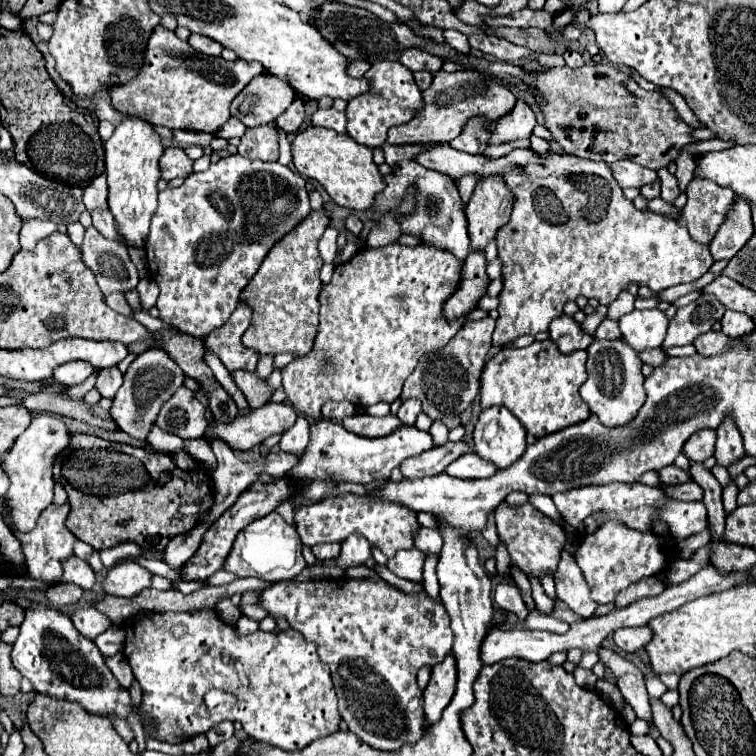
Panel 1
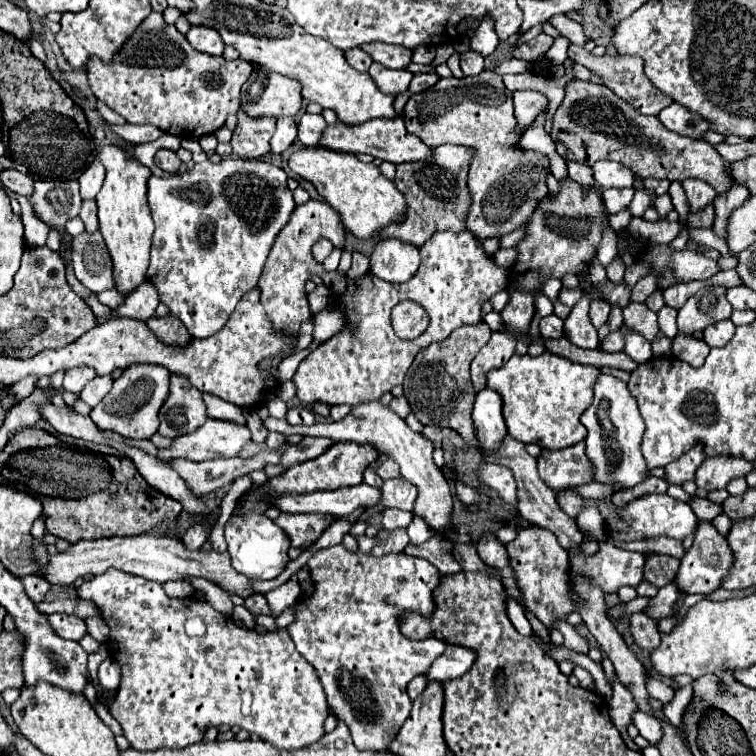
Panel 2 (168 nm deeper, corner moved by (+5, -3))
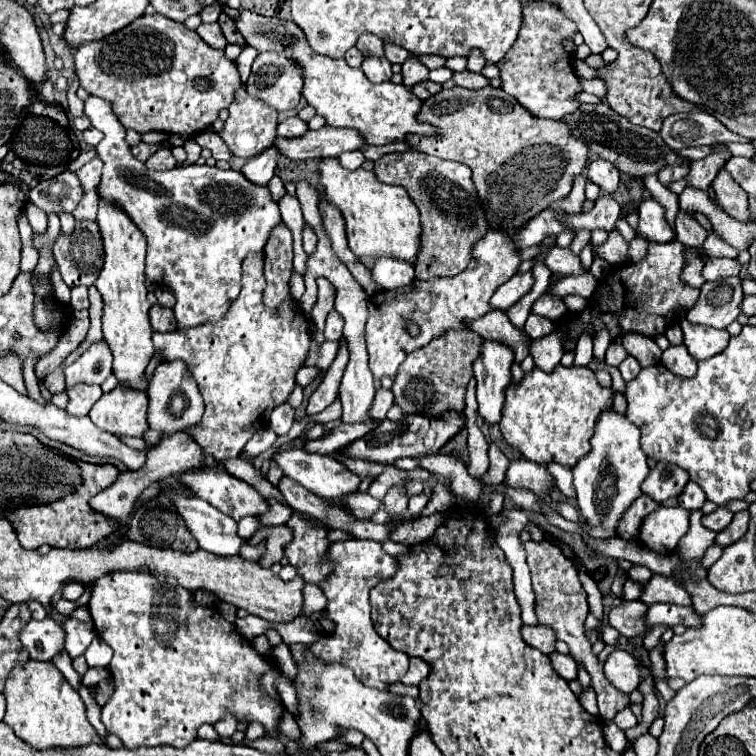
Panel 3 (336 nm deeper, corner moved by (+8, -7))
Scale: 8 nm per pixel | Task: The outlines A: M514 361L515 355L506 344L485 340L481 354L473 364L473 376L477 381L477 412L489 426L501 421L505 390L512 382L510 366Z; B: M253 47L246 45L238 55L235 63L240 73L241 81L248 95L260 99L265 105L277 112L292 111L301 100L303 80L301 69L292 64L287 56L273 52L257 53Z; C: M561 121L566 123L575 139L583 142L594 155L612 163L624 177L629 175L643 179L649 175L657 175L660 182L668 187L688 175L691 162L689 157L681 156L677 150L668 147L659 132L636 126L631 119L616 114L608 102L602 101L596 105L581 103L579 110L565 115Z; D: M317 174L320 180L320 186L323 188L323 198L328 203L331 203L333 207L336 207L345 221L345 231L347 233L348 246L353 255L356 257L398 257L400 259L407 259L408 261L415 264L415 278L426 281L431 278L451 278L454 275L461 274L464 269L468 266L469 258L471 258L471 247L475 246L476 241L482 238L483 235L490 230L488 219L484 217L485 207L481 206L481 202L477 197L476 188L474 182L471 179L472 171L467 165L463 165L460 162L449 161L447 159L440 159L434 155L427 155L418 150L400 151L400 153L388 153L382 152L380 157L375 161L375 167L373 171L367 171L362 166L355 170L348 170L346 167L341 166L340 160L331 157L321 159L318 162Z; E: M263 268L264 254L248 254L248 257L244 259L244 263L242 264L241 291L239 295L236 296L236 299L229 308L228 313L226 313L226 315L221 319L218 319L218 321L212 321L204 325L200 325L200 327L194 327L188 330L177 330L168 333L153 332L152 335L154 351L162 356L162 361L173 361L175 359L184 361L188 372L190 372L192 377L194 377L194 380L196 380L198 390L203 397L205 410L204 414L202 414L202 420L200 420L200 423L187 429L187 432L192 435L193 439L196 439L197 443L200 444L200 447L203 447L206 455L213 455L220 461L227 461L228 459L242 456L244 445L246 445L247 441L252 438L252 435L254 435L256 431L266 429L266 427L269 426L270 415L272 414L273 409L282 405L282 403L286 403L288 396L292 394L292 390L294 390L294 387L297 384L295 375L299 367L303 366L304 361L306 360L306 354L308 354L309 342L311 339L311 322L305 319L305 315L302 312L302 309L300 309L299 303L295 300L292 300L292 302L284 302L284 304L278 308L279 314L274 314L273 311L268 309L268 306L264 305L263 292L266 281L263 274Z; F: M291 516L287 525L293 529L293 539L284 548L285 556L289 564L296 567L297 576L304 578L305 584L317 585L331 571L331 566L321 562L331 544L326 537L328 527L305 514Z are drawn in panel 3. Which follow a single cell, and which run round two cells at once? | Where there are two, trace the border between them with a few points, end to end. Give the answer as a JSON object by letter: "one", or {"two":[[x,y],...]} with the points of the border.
{"A":"one","B":{"two":[[258,53],[251,65],[244,85]]},"C":{"two":[[688,164],[666,165],[656,174]]},"D":{"two":[[373,170],[379,180],[401,186],[418,211],[421,230],[415,263]]},"E":"one","F":"one"}

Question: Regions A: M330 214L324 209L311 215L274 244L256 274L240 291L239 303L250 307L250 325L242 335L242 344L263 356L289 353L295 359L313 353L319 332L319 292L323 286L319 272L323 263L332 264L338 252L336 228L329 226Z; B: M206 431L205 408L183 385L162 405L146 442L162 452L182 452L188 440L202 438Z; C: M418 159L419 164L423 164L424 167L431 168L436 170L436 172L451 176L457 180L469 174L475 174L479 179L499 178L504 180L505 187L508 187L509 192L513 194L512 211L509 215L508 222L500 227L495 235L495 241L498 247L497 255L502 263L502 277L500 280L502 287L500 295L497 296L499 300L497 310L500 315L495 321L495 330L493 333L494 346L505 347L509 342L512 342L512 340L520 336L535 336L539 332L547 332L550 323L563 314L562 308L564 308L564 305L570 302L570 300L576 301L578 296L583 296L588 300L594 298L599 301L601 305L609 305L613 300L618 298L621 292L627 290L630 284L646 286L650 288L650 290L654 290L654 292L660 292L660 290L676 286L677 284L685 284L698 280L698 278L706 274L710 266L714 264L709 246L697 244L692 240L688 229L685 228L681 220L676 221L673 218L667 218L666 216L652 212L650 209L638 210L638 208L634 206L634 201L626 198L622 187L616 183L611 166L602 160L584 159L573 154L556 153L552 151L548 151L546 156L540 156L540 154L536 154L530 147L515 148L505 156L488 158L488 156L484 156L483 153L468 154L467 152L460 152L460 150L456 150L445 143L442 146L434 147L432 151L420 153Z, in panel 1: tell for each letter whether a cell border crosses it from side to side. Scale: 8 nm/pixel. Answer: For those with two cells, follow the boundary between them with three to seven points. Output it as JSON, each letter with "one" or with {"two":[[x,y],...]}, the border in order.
{"A":{"two":[[329,226],[321,234],[316,244],[319,258],[323,262]]},"B":{"two":[[155,423],[162,429],[187,440]]},"C":"one"}

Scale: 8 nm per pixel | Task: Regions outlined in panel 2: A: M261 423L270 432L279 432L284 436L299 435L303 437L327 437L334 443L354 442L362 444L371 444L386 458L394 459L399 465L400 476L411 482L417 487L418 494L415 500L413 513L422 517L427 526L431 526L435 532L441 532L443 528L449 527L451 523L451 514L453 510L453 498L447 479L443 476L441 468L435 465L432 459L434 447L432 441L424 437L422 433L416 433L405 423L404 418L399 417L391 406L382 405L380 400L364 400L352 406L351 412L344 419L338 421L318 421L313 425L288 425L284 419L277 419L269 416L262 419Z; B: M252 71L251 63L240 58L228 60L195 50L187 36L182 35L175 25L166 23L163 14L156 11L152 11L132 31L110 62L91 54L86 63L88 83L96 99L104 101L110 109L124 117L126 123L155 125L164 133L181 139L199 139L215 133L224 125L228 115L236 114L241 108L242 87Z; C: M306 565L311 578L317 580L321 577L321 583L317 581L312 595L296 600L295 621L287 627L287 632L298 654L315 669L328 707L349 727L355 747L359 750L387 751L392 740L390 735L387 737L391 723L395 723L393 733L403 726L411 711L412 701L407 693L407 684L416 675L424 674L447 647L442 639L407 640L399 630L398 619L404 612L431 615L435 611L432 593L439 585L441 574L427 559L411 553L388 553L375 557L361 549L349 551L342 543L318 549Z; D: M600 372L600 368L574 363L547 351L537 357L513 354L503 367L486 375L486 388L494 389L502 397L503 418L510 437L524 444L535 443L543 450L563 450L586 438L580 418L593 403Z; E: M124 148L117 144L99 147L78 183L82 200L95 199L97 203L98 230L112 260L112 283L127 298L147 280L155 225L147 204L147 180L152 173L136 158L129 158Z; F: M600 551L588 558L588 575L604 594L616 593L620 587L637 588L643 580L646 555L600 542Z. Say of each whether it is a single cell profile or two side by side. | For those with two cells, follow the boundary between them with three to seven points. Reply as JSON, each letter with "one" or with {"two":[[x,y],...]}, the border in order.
{"A":"one","B":"one","C":"one","D":"one","E":{"two":[[98,151],[105,175],[95,198]]},"F":"one"}

